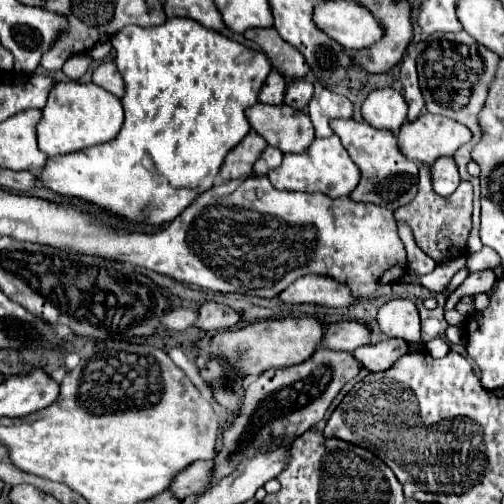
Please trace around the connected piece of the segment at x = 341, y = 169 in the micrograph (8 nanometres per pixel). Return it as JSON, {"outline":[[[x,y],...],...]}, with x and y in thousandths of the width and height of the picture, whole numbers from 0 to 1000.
{"outline":[[[667,266],[655,274],[623,274],[615,294],[599,306],[563,306],[560,325],[532,345],[536,361],[552,377],[603,377],[603,381],[639,381],[659,393],[690,389],[694,377],[710,365],[714,341],[706,325],[694,317],[690,302],[679,294]]]}

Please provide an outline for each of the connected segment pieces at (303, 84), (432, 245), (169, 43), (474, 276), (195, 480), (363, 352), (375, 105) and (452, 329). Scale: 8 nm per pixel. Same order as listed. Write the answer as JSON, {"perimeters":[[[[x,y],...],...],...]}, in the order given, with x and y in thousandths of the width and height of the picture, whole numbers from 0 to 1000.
{"perimeters":[[[[587,155],[587,159],[579,159],[579,163],[571,167],[571,175],[567,175],[563,206],[567,206],[567,210],[579,210],[579,214],[587,214],[587,218],[599,218],[599,214],[607,214],[619,183],[623,183],[623,171],[619,171],[611,159]]],[[[833,325],[833,361],[829,361],[829,385],[821,389],[817,401],[806,409],[790,413],[782,421],[786,437],[806,440],[817,460],[829,492],[845,500],[853,512],[865,520],[909,512],[913,504],[925,500],[925,468],[937,452],[937,365],[933,361],[913,361],[905,381],[889,393],[869,389],[857,377],[853,365],[853,333],[845,325]]],[[[337,36],[321,52],[306,52],[306,56],[250,52],[234,67],[226,67],[226,75],[218,75],[218,83],[222,83],[222,91],[230,99],[226,123],[230,123],[234,143],[242,147],[246,171],[250,171],[250,183],[238,194],[242,214],[246,214],[246,250],[242,250],[242,258],[234,262],[230,274],[222,274],[210,286],[194,286],[194,290],[179,290],[179,294],[167,294],[167,298],[155,298],[155,302],[95,313],[91,325],[87,325],[87,337],[75,345],[75,357],[83,361],[83,369],[91,369],[95,377],[103,377],[103,381],[111,381],[119,389],[167,397],[167,401],[187,405],[198,417],[206,417],[214,425],[226,425],[226,429],[234,429],[242,437],[254,437],[254,440],[266,440],[266,444],[321,448],[329,440],[341,440],[353,425],[361,425],[361,417],[373,405],[381,405],[381,397],[389,389],[397,389],[401,381],[409,381],[413,373],[425,369],[429,349],[437,341],[437,329],[440,329],[448,306],[496,262],[496,246],[492,246],[492,238],[484,230],[484,214],[512,202],[512,183],[516,183],[532,143],[536,143],[536,123],[528,119],[528,111],[520,103],[504,103],[500,95],[492,95],[484,87],[472,87],[472,83],[433,67],[429,60],[413,60],[401,48],[381,44],[373,36]]],[[[976,536],[937,540],[937,544],[901,575],[901,583],[889,587],[885,615],[897,615],[917,587],[944,587],[944,583],[952,583],[952,579],[964,579],[964,583],[968,583],[980,563],[984,563],[984,548],[980,548]]],[[[425,913],[385,917],[377,929],[361,933],[345,948],[337,972],[345,976],[345,984],[353,984],[361,992],[373,984],[385,984],[385,980],[401,980],[401,976],[409,976],[413,960],[417,960],[421,933],[425,933]]],[[[762,675],[750,683],[730,683],[726,690],[710,690],[702,706],[718,714],[730,738],[762,738],[778,730],[790,718],[790,710],[798,710],[806,698],[810,683],[802,675]]],[[[758,175],[758,179],[738,179],[726,198],[718,202],[718,234],[758,258],[790,262],[790,254],[806,242],[806,198],[794,183],[782,175]]],[[[889,647],[885,655],[885,671],[889,679],[897,679],[897,683],[921,683],[925,679],[925,671],[921,665],[921,657],[917,651],[907,649],[907,647]]]]}

